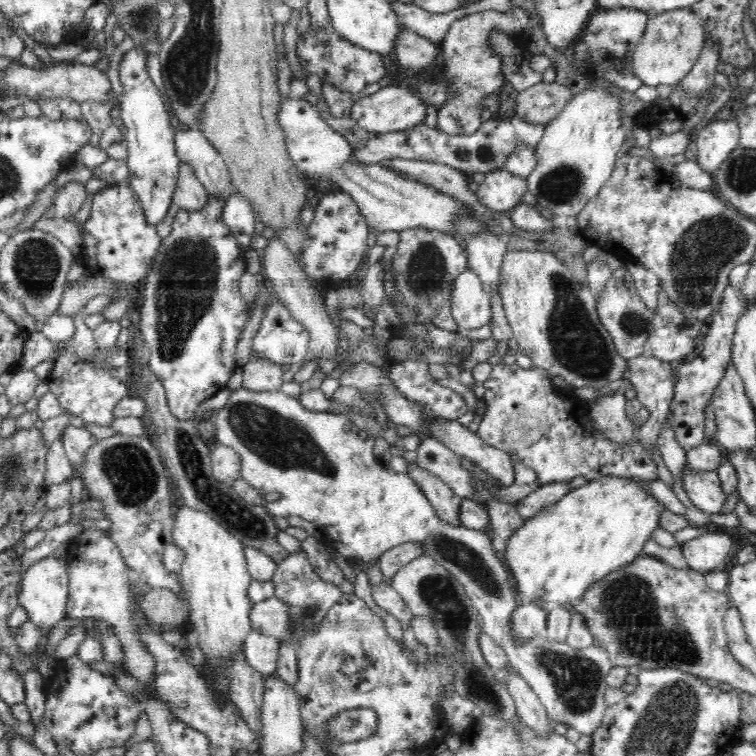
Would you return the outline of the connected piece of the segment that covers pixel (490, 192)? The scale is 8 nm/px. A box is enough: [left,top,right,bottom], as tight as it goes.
[476,169,528,212]

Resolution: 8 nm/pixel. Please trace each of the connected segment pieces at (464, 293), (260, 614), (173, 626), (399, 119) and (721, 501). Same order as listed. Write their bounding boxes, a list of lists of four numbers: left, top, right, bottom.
[[451,268,490,330],[250,597,292,642],[139,588,189,630],[351,85,428,134],[682,466,726,513]]

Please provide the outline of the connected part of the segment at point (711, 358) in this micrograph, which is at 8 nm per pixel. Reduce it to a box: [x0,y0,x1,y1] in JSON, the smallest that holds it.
[667,286,748,449]

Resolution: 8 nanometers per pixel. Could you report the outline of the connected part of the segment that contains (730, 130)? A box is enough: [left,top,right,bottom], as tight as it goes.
[692,119,739,174]

